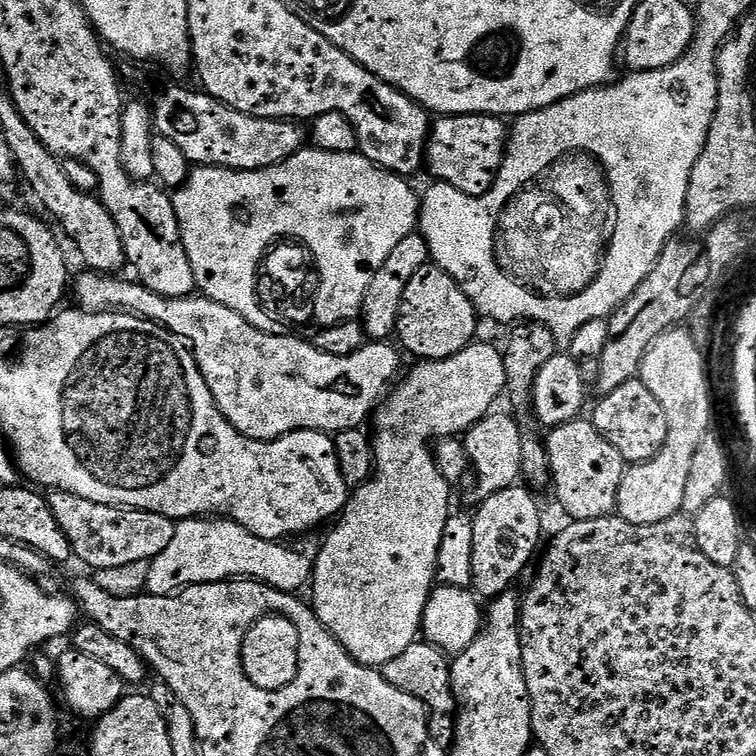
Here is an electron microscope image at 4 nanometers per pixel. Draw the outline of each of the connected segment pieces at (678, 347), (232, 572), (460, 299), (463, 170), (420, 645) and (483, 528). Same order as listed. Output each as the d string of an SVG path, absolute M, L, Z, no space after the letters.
M677 326L661 336L652 343L650 350L646 350L644 361L640 367L639 379L662 402L662 410L666 410L666 422L668 433L666 442L654 458L650 458L641 464L631 465L625 471L622 478L622 486L618 490L618 502L616 512L626 522L635 524L657 524L666 518L677 515L684 508L686 498L686 481L690 478L690 462L694 458L694 450L698 450L700 443L710 434L708 428L712 424L712 396L708 393L708 368L704 365L704 352L695 344L694 338L688 332L687 327Z
M193 518L179 521L174 530L174 539L170 546L162 550L150 561L150 578L148 579L147 595L150 596L175 596L183 588L189 588L195 584L213 584L223 580L243 578L256 580L259 584L269 584L279 592L299 593L299 588L307 589L312 579L313 557L303 556L292 548L284 548L283 543L275 540L262 540L250 534L241 524L236 524L227 518Z
M429 262L410 278L410 286L406 286L406 294L402 294L400 317L396 323L396 332L400 336L399 343L404 343L405 353L413 352L421 361L441 360L458 354L477 339L476 307L466 298L464 291L446 274L446 270L437 268Z
M440 116L437 121L428 134L426 168L436 175L437 181L453 184L466 194L486 194L494 186L504 161L510 135L505 121L499 116Z
M417 642L406 646L398 658L390 658L382 666L382 675L390 686L396 686L406 694L418 698L428 709L432 735L441 742L453 739L458 715L456 695L452 692L452 669L449 657L440 648L427 642Z
M520 487L498 490L498 494L490 494L490 498L480 500L478 504L480 509L472 516L474 526L472 578L475 591L481 597L495 598L509 591L513 587L512 583L523 574L524 567L531 562L532 555L534 560L541 547L540 508L536 505L535 498L527 492L529 489Z

